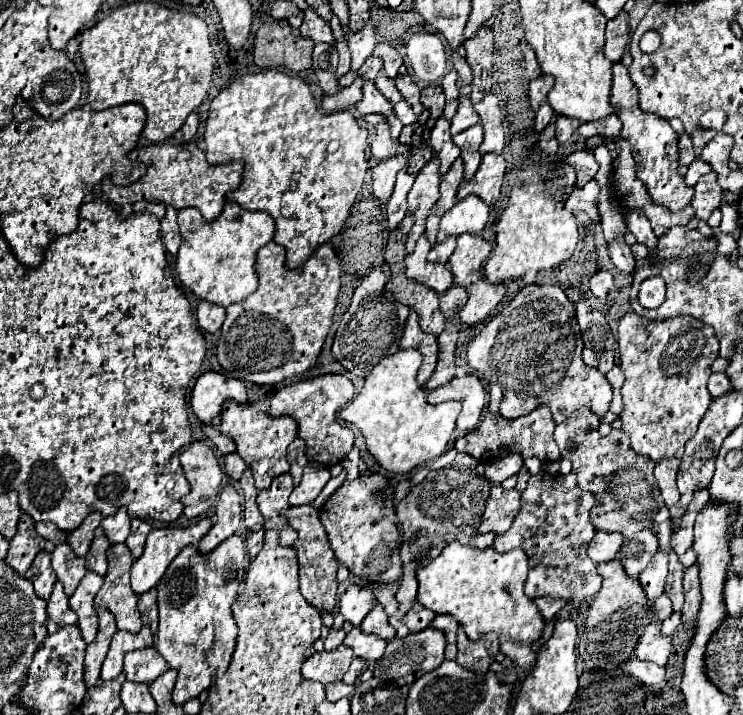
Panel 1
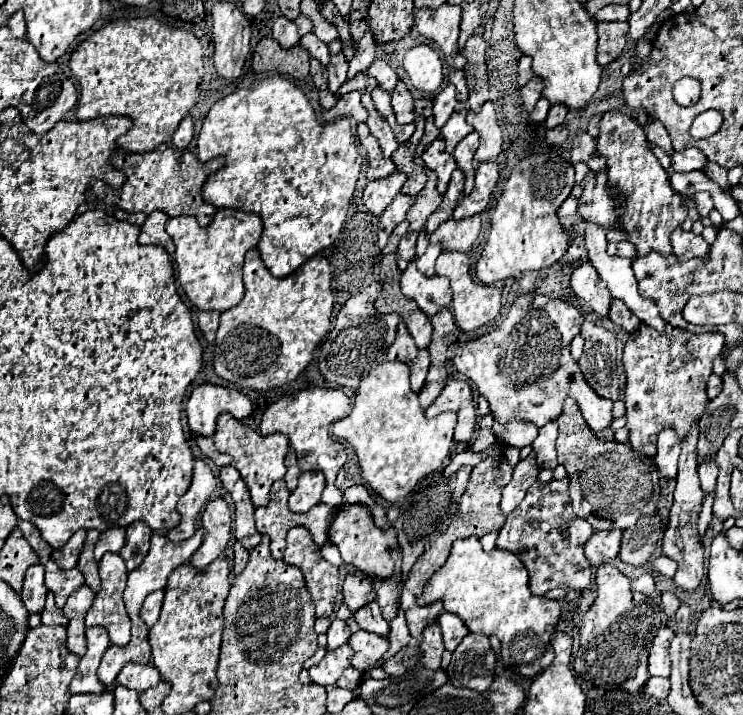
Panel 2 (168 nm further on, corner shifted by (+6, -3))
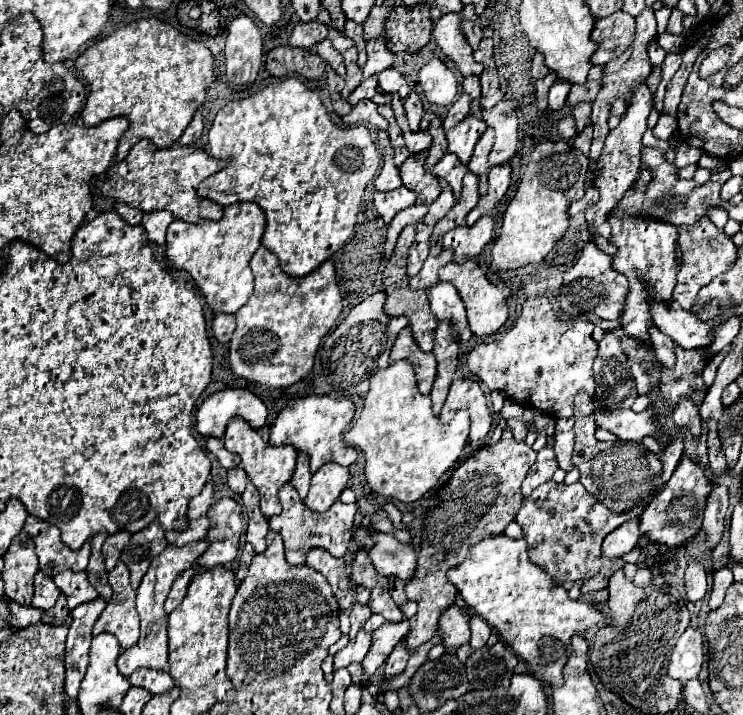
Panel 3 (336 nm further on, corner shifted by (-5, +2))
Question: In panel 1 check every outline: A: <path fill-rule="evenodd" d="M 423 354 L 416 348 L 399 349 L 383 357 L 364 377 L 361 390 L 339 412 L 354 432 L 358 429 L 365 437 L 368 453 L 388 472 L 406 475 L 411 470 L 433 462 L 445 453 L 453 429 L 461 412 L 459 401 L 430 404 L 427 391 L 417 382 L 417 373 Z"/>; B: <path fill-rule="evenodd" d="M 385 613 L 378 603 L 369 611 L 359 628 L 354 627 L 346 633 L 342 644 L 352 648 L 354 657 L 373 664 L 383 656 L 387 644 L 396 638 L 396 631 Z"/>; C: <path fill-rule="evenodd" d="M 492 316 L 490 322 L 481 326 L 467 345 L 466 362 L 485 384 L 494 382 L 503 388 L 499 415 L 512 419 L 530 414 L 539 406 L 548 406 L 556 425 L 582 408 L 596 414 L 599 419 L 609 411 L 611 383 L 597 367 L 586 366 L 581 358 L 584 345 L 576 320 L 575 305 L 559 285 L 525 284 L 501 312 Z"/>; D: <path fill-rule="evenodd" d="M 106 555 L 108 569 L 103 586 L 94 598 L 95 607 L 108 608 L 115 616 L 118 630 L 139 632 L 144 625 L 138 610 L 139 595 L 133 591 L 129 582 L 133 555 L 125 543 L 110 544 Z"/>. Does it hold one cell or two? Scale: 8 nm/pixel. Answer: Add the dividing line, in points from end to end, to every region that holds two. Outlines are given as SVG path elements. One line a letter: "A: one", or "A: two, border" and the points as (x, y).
A: one
B: two, border (358, 628), (366, 633), (382, 637), (387, 643)
C: one
D: one

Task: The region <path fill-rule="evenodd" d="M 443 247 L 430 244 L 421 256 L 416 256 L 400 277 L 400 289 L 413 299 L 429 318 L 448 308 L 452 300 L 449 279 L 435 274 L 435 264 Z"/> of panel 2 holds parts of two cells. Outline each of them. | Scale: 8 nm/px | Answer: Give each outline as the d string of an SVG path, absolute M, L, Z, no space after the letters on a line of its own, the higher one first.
M430 244L427 246L427 250L421 256L416 256L414 260L415 266L420 273L426 275L426 277L433 277L435 275L435 264L439 254L443 252L443 247L438 244Z
M412 262L400 277L400 289L405 297L413 299L429 318L448 308L452 300L449 279L434 275L426 277Z

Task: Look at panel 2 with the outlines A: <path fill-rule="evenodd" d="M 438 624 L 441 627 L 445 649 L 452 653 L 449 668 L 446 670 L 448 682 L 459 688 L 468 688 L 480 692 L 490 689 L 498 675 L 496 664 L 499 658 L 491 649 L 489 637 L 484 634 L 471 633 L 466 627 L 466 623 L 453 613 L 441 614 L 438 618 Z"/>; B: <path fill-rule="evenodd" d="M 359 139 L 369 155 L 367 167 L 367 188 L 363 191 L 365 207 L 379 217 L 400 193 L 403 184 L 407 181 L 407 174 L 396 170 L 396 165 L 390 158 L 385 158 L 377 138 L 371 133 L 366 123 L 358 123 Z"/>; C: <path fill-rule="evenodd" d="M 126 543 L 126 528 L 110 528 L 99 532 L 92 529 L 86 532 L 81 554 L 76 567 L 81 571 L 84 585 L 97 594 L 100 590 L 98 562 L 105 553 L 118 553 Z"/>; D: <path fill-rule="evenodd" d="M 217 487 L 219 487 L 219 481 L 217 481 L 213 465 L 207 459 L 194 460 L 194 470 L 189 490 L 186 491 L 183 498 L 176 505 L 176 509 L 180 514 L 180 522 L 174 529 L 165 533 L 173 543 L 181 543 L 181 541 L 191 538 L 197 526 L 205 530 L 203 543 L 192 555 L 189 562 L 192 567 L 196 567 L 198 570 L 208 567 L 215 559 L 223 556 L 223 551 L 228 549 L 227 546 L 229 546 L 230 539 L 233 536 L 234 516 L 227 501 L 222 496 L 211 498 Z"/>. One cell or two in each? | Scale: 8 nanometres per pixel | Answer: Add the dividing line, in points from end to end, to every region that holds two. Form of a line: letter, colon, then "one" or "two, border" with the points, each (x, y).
A: two, border (470, 632), (452, 651), (452, 654)
B: two, border (396, 170), (383, 178), (369, 181)
C: two, border (100, 532), (93, 549), (93, 555), (98, 561)
D: two, border (210, 497), (199, 514), (198, 525)

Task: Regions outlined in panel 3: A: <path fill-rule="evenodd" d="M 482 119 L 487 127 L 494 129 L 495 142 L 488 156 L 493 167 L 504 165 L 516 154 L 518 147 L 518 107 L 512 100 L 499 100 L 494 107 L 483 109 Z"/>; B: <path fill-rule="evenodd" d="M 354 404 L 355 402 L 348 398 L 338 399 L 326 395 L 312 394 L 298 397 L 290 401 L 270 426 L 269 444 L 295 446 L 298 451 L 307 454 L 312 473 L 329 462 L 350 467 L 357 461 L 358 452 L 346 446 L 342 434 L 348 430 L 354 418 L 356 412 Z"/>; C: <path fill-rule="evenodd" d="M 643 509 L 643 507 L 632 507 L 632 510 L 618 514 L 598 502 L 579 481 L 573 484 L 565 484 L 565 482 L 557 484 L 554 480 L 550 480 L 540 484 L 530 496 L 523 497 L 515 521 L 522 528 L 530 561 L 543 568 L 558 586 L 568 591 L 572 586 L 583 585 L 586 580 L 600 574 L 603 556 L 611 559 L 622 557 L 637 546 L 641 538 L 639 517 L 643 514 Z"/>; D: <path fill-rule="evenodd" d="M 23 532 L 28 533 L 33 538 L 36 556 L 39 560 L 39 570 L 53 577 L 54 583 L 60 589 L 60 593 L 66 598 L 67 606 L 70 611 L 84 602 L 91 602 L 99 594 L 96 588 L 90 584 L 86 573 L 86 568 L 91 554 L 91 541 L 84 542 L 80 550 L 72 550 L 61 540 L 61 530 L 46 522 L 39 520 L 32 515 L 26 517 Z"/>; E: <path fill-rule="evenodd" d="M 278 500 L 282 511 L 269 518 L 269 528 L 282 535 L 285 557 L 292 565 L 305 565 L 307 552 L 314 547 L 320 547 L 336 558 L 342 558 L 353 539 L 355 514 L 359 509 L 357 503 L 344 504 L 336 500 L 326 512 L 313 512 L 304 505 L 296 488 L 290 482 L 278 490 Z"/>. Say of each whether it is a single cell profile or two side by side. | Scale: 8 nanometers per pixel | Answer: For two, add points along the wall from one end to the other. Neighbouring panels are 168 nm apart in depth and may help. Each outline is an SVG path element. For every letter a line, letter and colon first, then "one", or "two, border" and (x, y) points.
A: one
B: one
C: two, border (638, 517), (636, 516), (622, 522), (603, 538), (600, 547), (603, 555)
D: two, border (85, 571), (62, 569), (52, 576)
E: one

